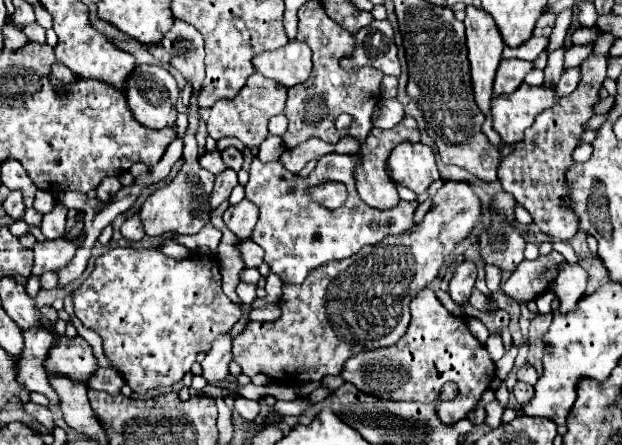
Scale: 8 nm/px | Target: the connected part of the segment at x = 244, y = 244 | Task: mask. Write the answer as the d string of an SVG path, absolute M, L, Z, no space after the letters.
M250 238L240 242L240 252L242 252L244 264L246 264L248 268L256 268L256 266L260 266L262 260L264 260L262 248L260 248L258 244L254 244L254 240L250 240Z

